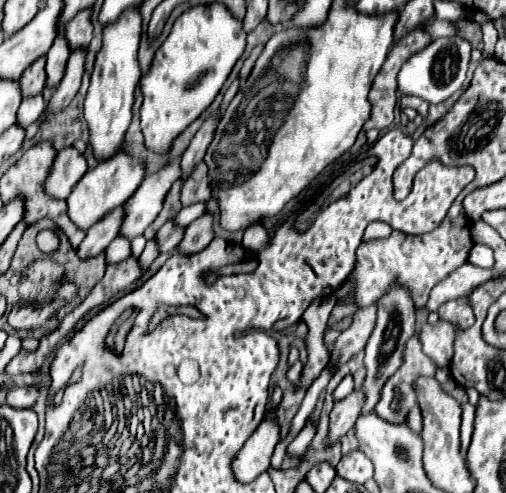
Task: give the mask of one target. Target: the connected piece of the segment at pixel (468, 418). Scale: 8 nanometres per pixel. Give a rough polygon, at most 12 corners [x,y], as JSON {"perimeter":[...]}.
{"perimeter":[[462,404],[460,454],[466,456],[472,438],[474,406]]}

